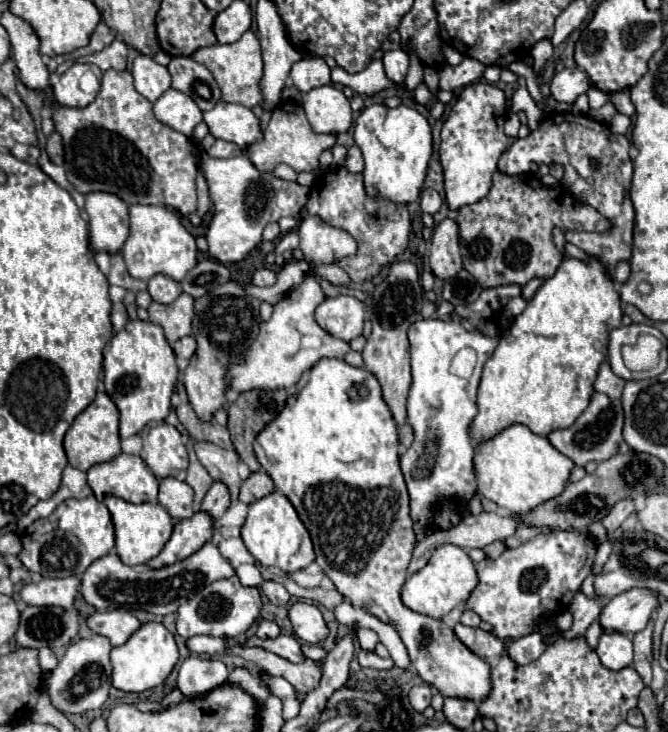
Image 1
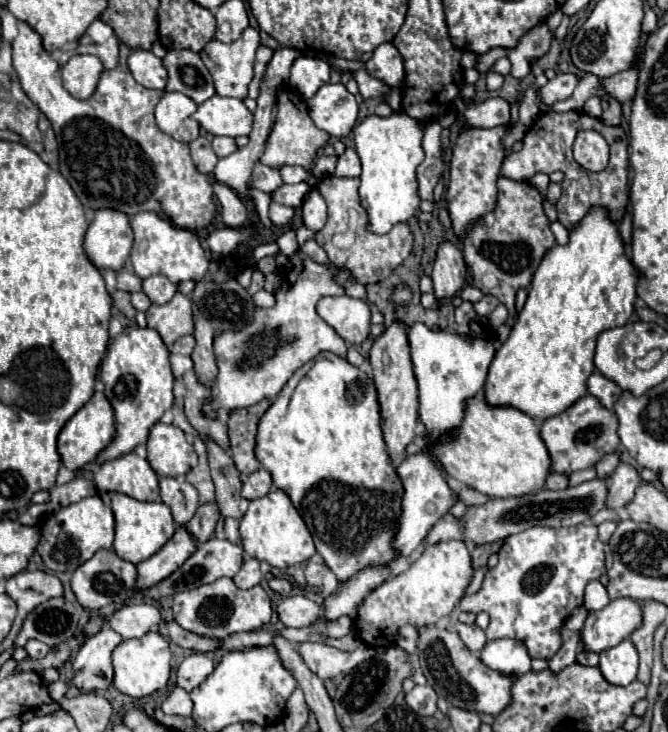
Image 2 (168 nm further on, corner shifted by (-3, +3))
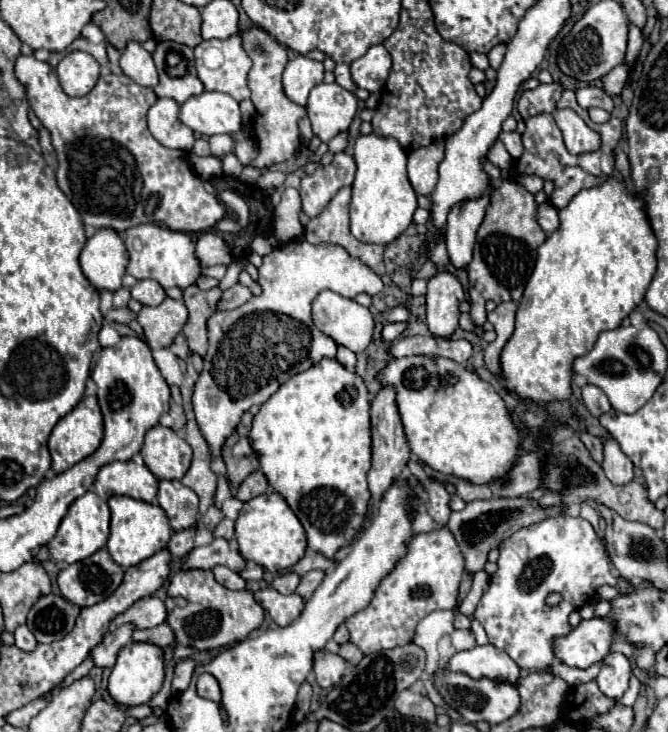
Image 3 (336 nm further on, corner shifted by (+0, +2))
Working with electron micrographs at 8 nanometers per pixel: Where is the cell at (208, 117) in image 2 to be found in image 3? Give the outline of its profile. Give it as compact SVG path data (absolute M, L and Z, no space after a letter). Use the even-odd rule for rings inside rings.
M203 91L179 105L179 121L201 135L235 135L241 129L241 111L227 93Z

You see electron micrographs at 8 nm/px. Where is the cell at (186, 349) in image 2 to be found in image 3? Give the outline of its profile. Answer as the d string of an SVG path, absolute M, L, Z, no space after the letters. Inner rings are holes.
M179 333L179 335L173 339L173 343L171 343L169 349L171 349L179 359L187 359L187 355L189 355L189 347L187 347L187 341L185 341L183 333Z

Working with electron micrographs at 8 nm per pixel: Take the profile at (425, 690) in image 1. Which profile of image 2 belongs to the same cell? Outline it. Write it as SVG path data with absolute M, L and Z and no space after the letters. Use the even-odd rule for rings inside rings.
M428 684L426 686L414 686L406 694L406 704L418 714L418 716L432 716L437 711L438 695Z

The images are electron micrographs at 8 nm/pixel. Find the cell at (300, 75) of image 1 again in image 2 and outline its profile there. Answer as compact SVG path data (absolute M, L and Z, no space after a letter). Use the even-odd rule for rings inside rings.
M300 56L292 64L290 86L296 88L304 98L312 98L322 84L330 82L330 66L312 56Z

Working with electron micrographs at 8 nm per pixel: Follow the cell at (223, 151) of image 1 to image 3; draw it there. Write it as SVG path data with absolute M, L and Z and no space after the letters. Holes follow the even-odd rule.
M211 135L209 145L211 145L211 155L221 159L221 157L225 157L227 153L231 153L231 151L233 151L235 141L233 141L233 137L231 137L231 135Z

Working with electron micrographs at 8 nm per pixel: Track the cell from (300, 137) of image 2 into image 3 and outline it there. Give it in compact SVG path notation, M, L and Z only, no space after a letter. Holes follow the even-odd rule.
M261 27L239 29L239 37L243 41L245 53L253 61L253 67L249 69L249 75L247 75L247 85L251 89L251 101L257 109L257 117L255 117L255 123L253 123L251 137L255 139L255 143L259 147L259 153L249 165L257 167L257 169L263 169L263 167L271 167L271 165L277 165L277 163L285 163L295 155L295 151L301 145L299 121L307 115L307 109L291 103L283 93L281 73L287 65L287 49L281 43L277 43Z

